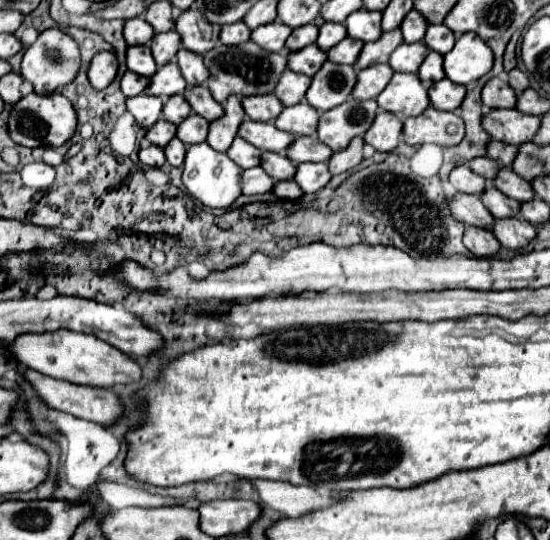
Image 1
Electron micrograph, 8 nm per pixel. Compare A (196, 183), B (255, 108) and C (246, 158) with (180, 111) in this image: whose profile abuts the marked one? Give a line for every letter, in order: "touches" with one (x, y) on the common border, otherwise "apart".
A: apart
B: apart
C: apart

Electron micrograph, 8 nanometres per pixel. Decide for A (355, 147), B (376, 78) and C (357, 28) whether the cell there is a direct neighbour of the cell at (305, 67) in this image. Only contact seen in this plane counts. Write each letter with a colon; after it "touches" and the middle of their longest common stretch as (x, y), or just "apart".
A: apart
B: apart
C: apart

